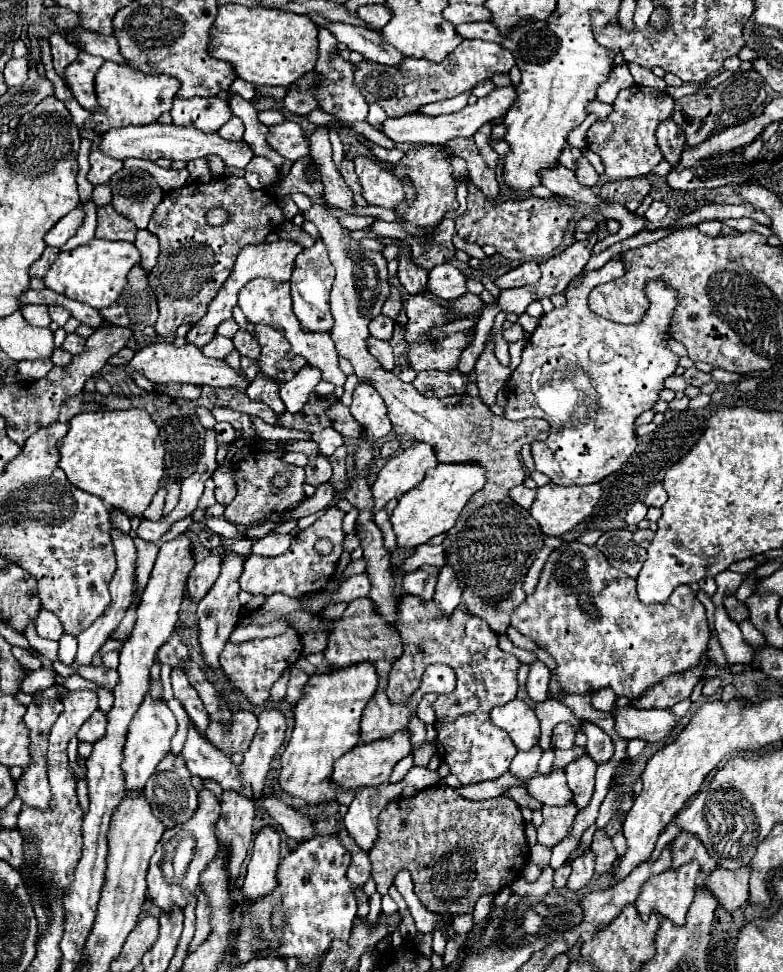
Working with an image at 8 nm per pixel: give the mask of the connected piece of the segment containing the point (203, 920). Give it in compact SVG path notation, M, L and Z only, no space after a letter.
M198 892L198 904L196 904L196 934L194 940L188 946L188 952L196 950L202 942L206 942L208 934L212 932L210 928L210 906L208 906L208 898L204 896L204 892Z

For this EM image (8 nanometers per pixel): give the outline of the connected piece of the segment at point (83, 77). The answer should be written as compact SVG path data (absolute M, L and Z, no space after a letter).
M80 52L76 62L72 62L66 68L66 80L70 82L74 98L80 102L82 108L86 108L90 112L96 108L94 78L96 78L102 64L104 64L104 58Z

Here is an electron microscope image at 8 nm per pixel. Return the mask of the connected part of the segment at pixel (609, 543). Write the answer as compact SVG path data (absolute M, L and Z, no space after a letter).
M630 530L604 532L596 542L596 548L608 558L614 568L624 570L630 578L638 578L638 572L646 560L646 548L638 546L632 540Z

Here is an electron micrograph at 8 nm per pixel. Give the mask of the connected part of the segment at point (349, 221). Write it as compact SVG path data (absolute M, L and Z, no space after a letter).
M330 206L330 210L336 214L336 218L340 218L340 222L350 228L350 230L370 230L370 226L378 220L376 216L348 216L342 210Z

